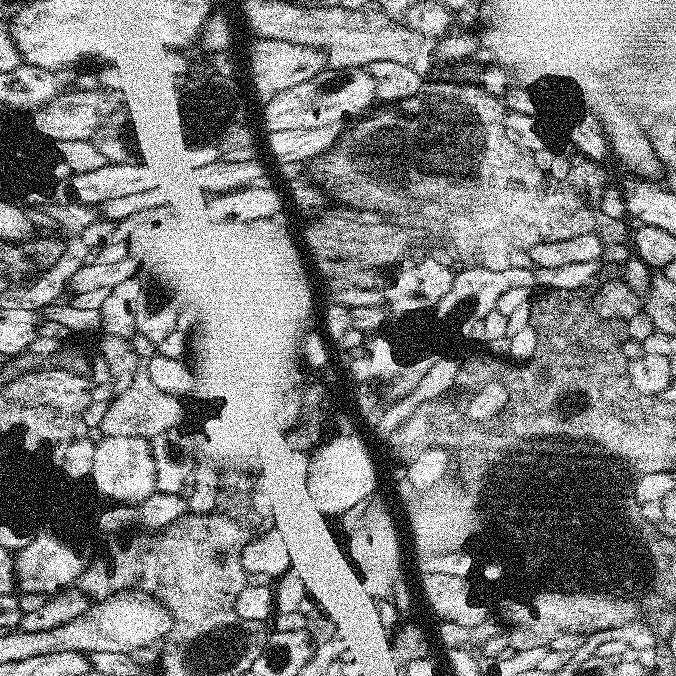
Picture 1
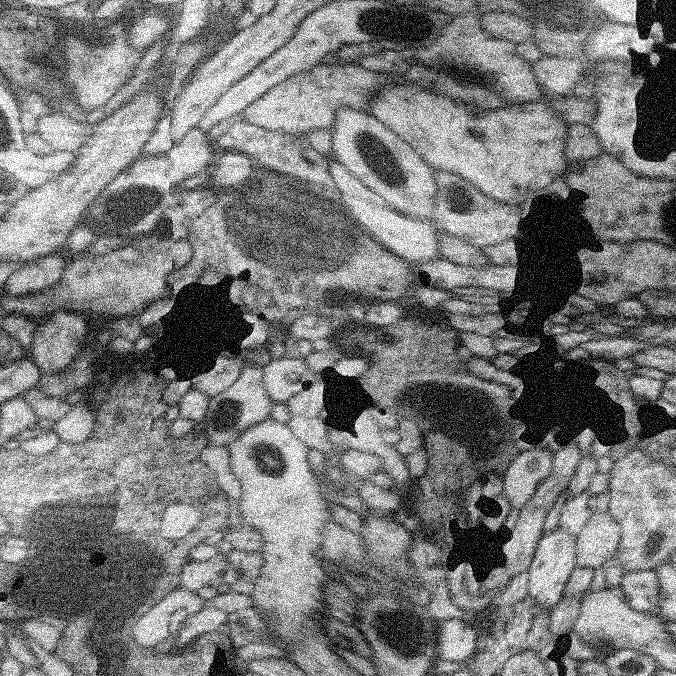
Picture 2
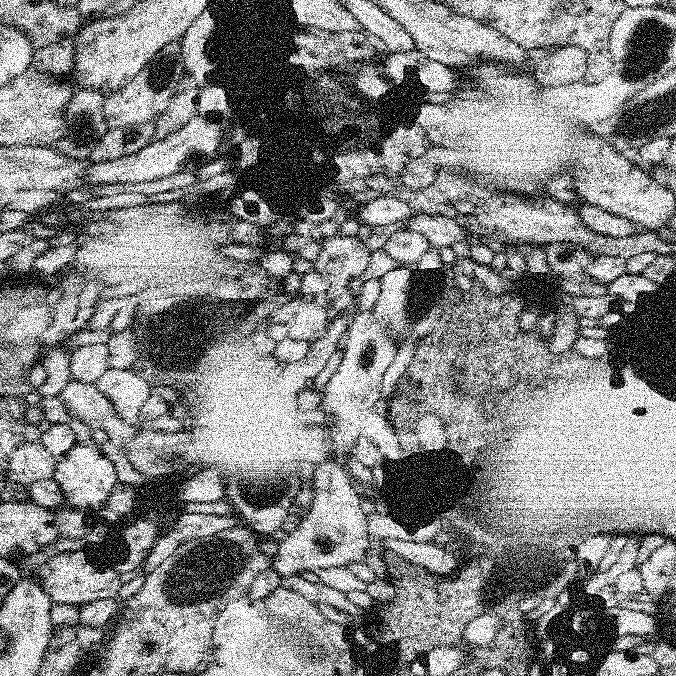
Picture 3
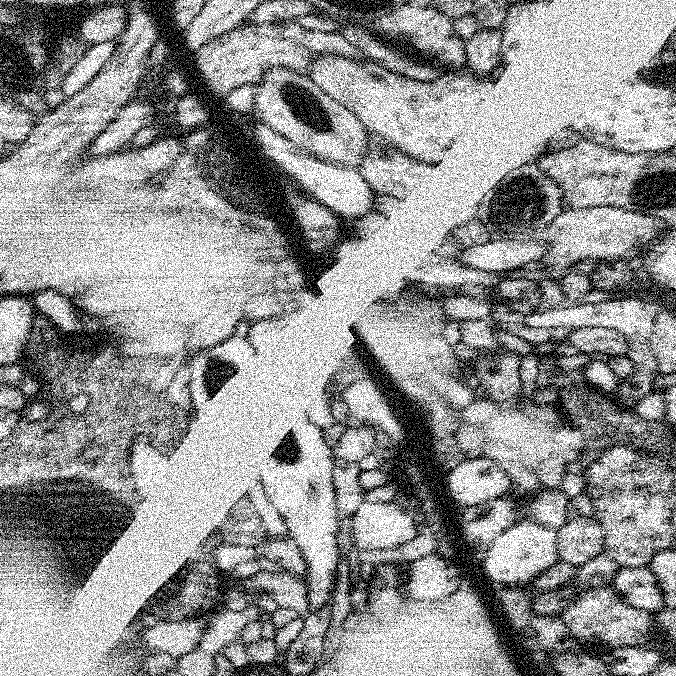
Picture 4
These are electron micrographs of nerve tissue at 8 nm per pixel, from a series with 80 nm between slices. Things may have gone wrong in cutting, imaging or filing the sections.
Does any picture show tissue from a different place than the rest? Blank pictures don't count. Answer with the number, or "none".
none

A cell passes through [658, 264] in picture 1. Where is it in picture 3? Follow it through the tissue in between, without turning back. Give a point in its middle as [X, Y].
[603, 223]

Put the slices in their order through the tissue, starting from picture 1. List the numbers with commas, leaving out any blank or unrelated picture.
1, 4, 2, 3

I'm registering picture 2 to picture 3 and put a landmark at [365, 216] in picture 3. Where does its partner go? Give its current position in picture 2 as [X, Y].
[266, 333]

